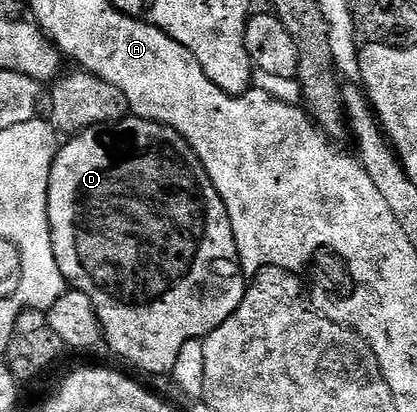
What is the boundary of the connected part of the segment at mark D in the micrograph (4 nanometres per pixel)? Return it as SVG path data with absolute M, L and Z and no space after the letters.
M125 117L117 123L109 123L107 127L91 127L81 131L71 136L67 142L65 147L63 144L57 150L48 186L49 221L58 268L69 288L86 293L86 297L90 297L106 347L108 343L114 354L121 355L126 362L133 363L152 375L171 376L174 361L178 361L178 353L182 353L182 345L186 345L186 341L203 340L211 331L218 329L218 325L226 322L244 299L246 276L240 267L240 254L236 248L234 229L230 225L226 205L218 189L214 189L194 149L190 149L187 141L173 127L149 119Z

